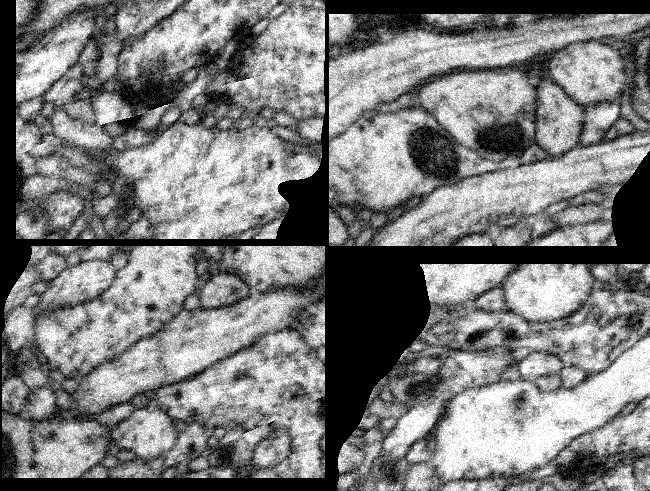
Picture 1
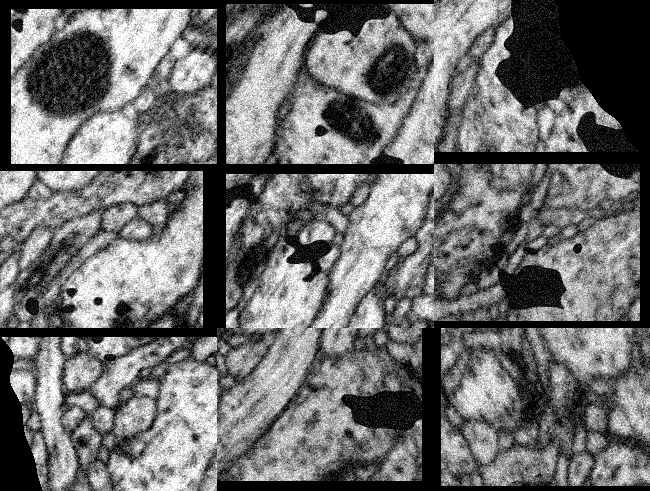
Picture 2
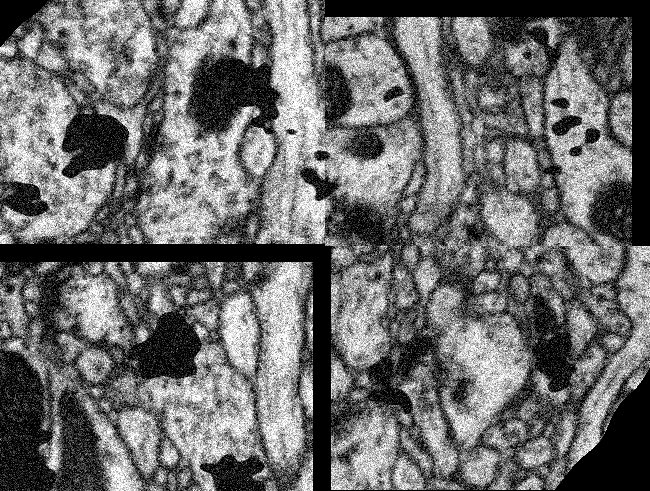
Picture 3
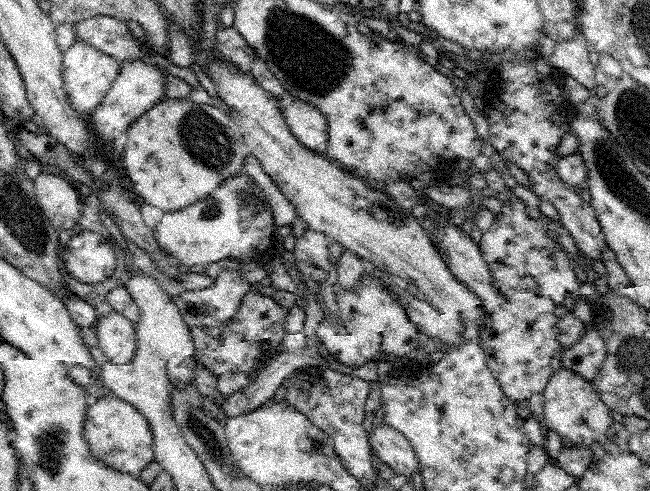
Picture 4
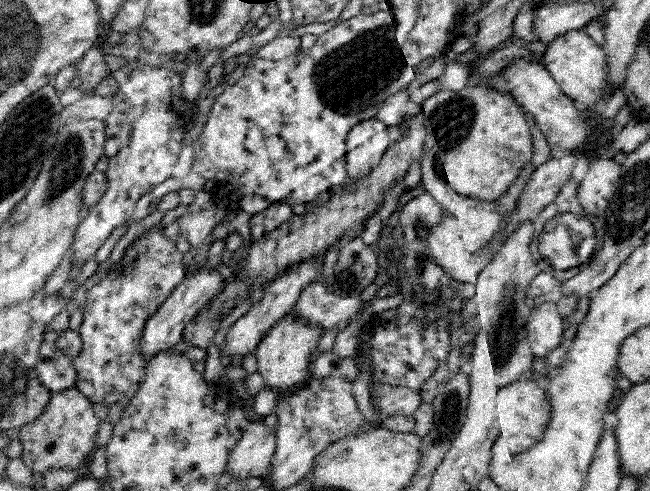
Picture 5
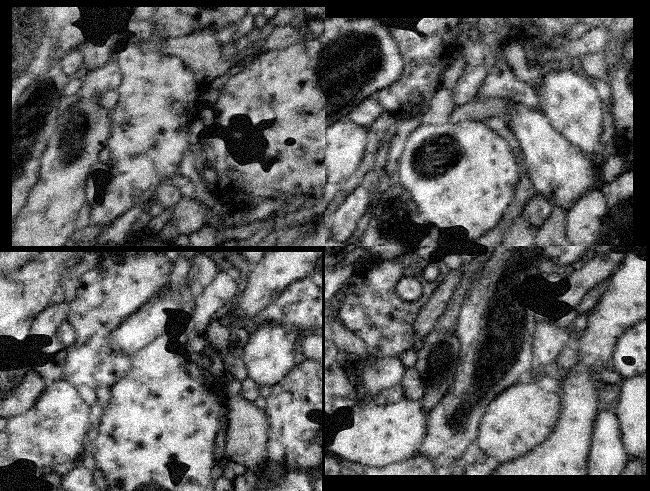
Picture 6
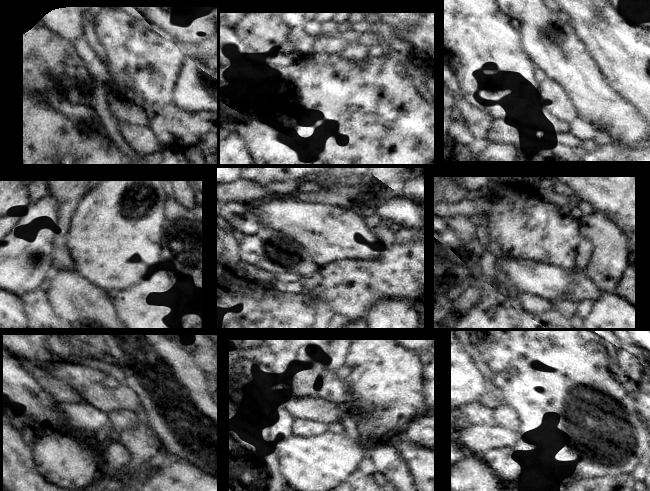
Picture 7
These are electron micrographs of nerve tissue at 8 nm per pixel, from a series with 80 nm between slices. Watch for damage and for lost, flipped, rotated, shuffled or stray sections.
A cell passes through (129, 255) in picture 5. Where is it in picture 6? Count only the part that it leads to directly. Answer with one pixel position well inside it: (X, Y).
(108, 295)

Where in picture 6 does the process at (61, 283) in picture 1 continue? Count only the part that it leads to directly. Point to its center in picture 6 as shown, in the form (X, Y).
(247, 442)

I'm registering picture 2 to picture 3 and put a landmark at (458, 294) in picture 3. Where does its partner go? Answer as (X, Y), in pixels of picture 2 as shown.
(176, 240)

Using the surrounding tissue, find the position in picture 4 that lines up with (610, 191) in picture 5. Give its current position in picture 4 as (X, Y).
(48, 206)

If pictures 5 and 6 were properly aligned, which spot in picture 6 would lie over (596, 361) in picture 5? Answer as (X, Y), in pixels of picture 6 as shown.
(597, 361)

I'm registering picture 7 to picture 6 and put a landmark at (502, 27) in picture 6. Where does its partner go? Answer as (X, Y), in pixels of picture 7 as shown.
(77, 83)

